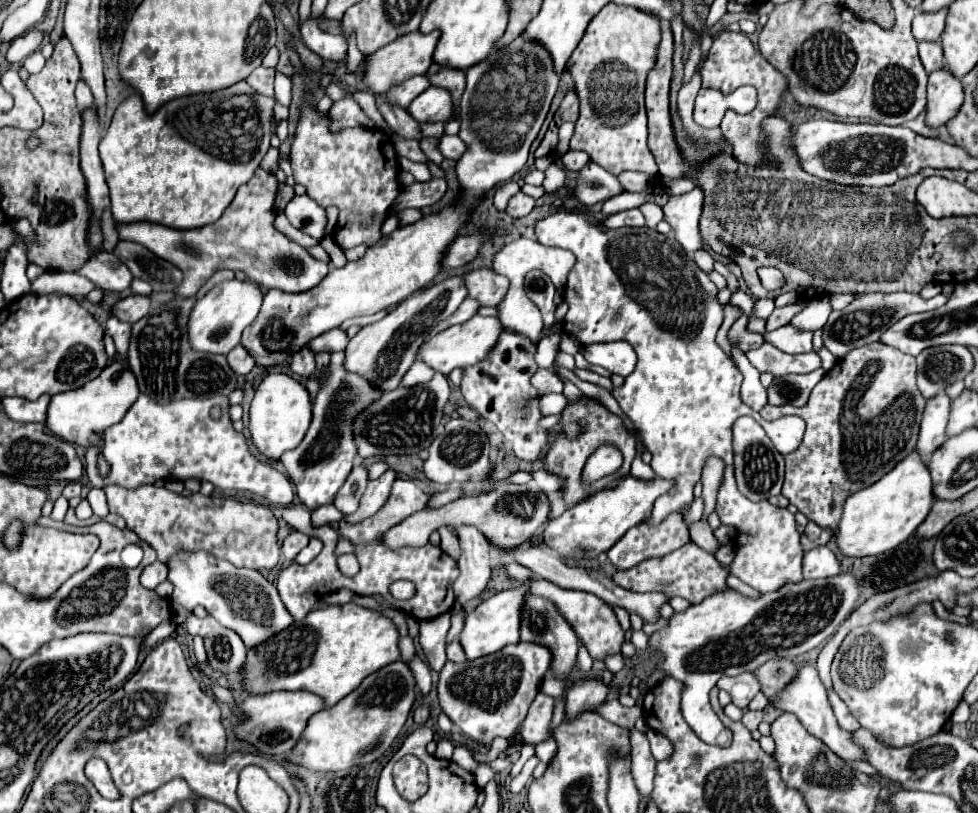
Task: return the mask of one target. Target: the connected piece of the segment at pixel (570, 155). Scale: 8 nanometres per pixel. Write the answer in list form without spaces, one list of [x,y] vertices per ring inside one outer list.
[[[568,150],[566,154],[562,154],[560,160],[562,160],[566,170],[580,170],[580,168],[584,168],[590,162],[590,156],[582,154],[582,152],[570,152]]]

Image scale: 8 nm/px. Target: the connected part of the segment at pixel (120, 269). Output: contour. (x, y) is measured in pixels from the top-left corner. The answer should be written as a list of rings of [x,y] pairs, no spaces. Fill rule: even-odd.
[[[98,252],[78,270],[78,274],[92,280],[104,292],[124,292],[130,290],[134,276],[128,268],[110,252]]]

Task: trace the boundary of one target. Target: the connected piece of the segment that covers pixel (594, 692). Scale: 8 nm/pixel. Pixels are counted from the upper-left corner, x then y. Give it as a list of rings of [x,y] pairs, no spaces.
[[[586,678],[586,680],[572,682],[572,688],[566,692],[566,718],[564,718],[564,722],[576,720],[584,712],[596,712],[596,708],[606,702],[606,694],[608,694],[608,688],[598,678]]]

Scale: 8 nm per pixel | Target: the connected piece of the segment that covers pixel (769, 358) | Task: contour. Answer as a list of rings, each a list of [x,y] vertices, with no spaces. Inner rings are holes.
[[[764,342],[760,348],[746,352],[750,364],[758,372],[770,372],[772,376],[786,376],[786,374],[806,374],[820,368],[820,358],[812,354],[786,354]]]

